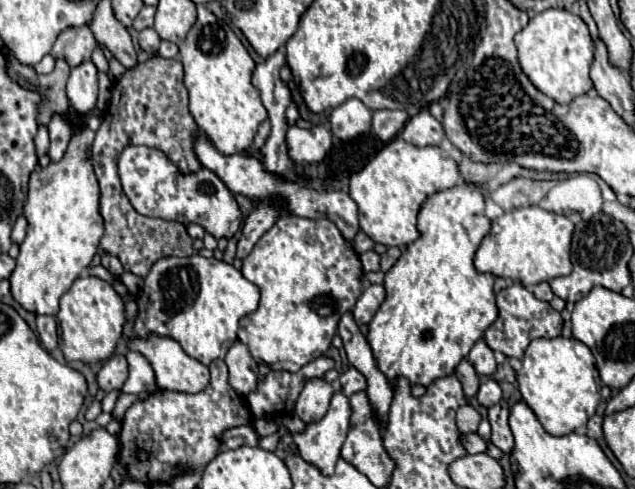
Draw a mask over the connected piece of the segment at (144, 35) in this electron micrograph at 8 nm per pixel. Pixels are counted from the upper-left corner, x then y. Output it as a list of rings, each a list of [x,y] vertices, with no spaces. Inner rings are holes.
[[[143,29],[139,31],[139,47],[147,53],[157,53],[159,49],[159,43],[161,43],[161,37],[155,33],[155,29]]]

